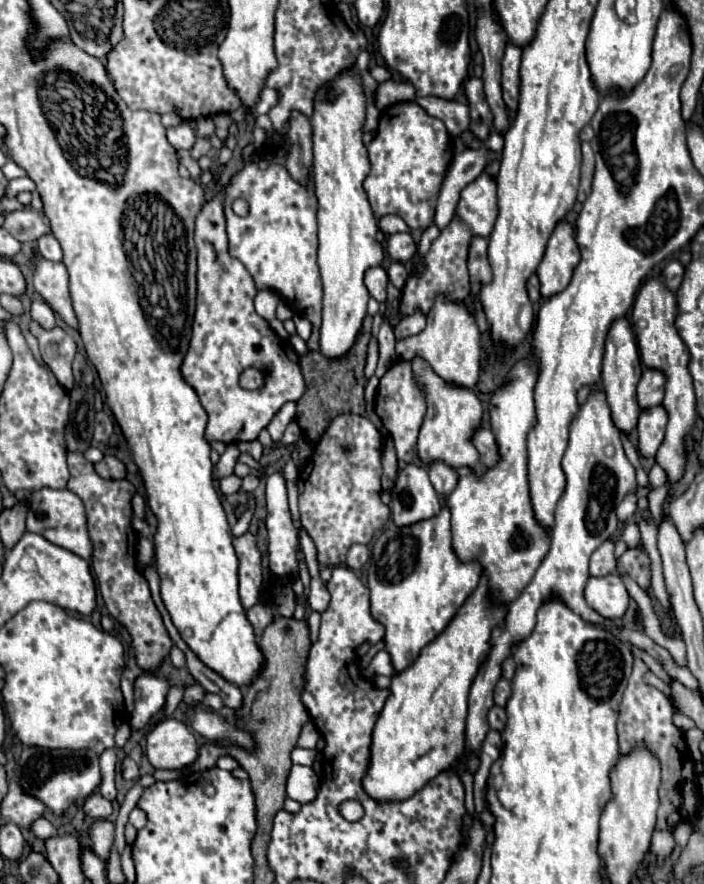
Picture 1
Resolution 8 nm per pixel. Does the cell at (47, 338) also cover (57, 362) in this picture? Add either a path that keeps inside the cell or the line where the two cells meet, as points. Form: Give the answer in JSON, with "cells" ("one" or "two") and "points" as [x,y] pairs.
{"cells":"one","points":[[48,350]]}

